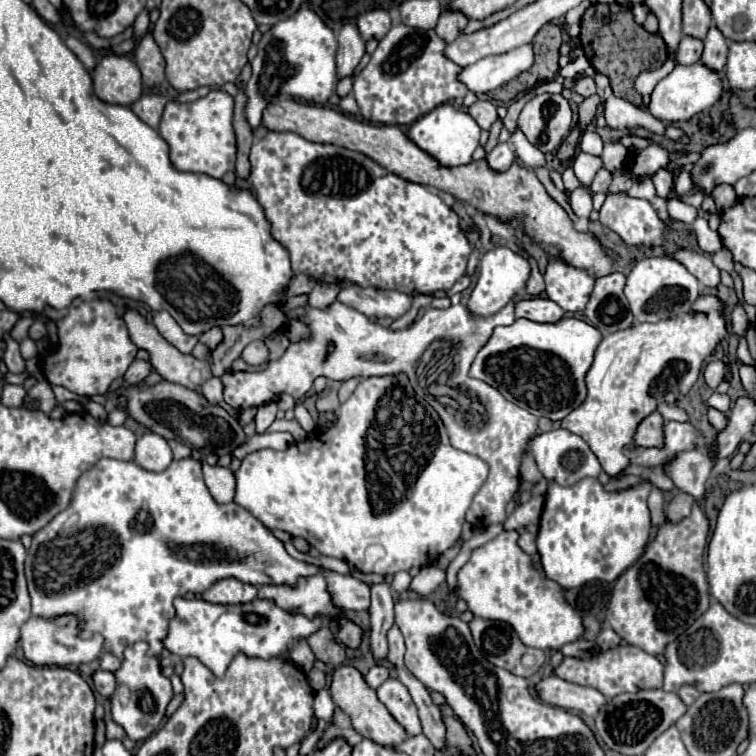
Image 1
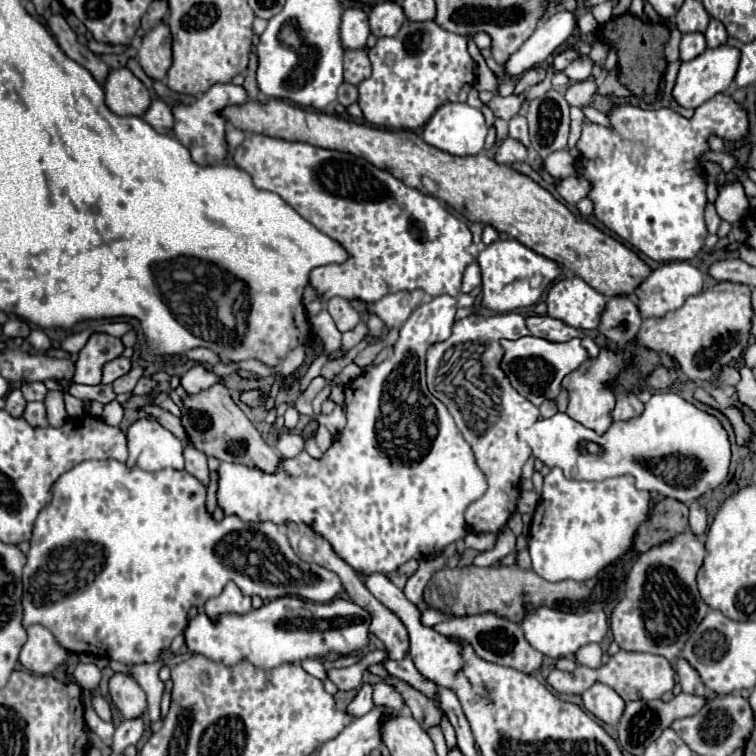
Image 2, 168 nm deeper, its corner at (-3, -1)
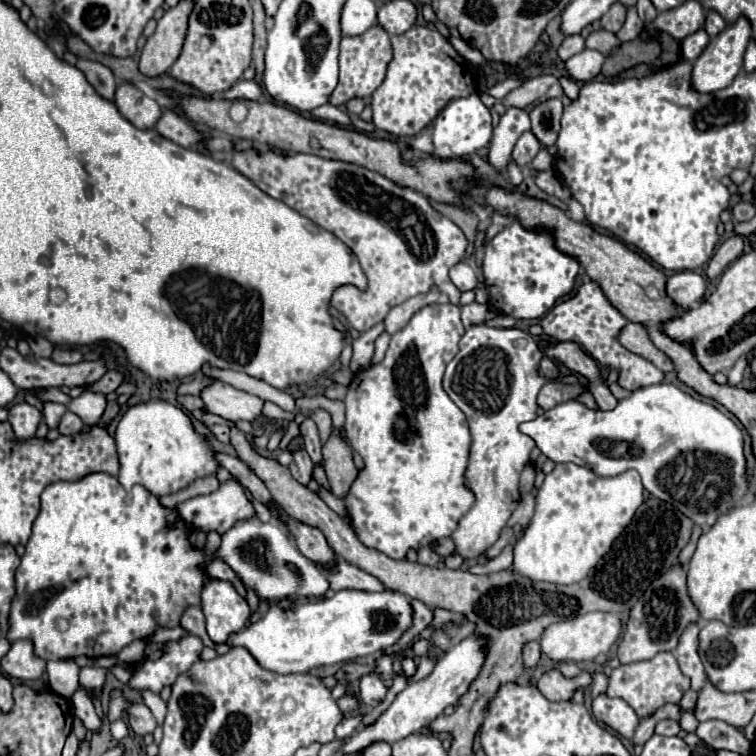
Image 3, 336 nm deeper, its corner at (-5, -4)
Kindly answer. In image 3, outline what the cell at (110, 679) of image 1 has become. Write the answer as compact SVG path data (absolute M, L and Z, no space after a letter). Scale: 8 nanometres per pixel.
M133 704L127 714L129 714L129 728L135 734L145 736L145 734L153 734L155 732L157 722L155 722L153 714L149 712L149 708L145 704Z

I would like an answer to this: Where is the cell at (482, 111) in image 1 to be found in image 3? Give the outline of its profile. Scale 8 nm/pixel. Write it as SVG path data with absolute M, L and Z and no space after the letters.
M537 76L523 82L519 88L511 90L505 96L503 104L531 112L539 104L539 100L545 102L549 98L561 98L561 96L563 96L563 90L555 76Z

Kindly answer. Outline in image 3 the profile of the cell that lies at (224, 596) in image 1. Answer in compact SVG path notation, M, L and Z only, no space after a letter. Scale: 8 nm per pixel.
M211 580L201 590L201 608L205 614L207 634L215 644L225 644L227 638L243 630L249 620L245 598L229 582Z

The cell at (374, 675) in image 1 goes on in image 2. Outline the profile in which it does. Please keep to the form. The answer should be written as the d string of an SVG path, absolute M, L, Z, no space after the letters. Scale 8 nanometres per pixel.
M365 683L361 689L359 689L359 695L351 701L351 705L347 707L347 711L353 715L353 717L361 717L365 713L369 713L375 705L371 701L371 695L373 695L373 685L371 683Z

